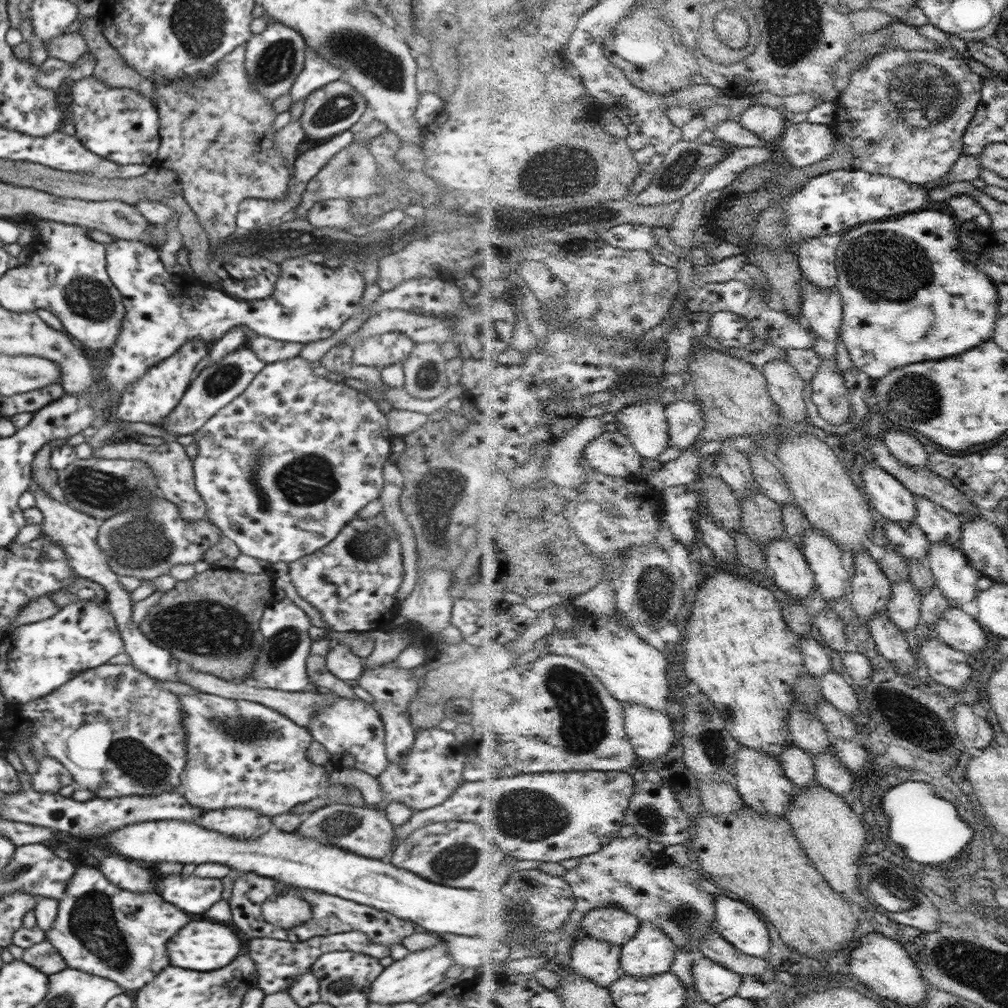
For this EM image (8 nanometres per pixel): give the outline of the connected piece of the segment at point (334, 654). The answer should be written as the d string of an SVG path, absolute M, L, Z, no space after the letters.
M332 643L325 658L329 671L339 680L354 680L364 674L364 660L355 656L347 644Z

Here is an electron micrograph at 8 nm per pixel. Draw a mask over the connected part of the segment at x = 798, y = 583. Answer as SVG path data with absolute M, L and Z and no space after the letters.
M782 538L772 542L765 550L767 564L773 570L780 589L790 592L793 599L799 600L808 598L814 592L818 585L816 572L800 546Z

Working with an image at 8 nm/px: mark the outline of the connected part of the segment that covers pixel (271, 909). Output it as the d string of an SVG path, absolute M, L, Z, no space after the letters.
M294 887L272 894L260 907L264 919L277 928L290 929L312 918L310 900L304 899Z

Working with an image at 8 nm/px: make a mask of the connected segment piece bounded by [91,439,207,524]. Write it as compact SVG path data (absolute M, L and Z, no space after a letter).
M170 439L159 446L146 445L136 440L124 442L107 442L105 445L92 449L92 459L125 459L142 460L150 465L158 487L162 489L164 498L178 506L180 518L194 524L202 518L207 518L207 508L204 499L197 491L194 482L193 461L186 455L183 445L175 439Z

